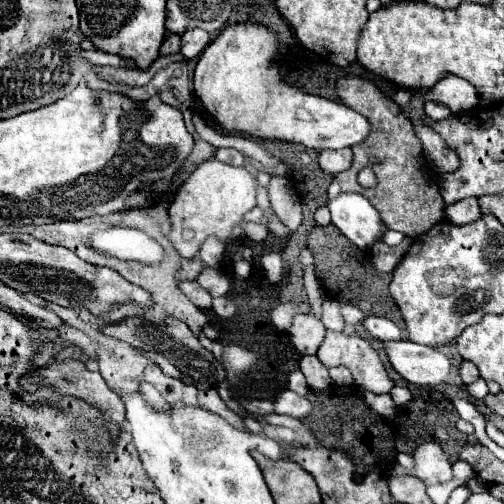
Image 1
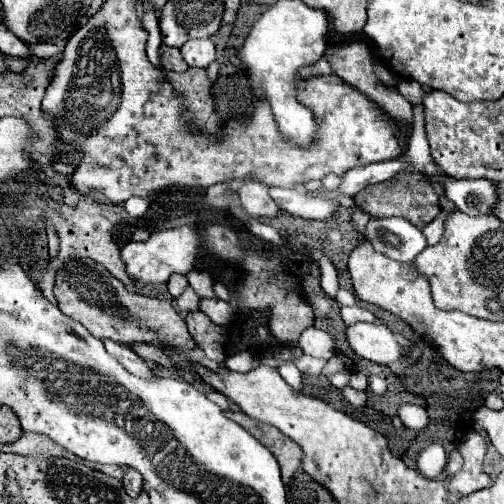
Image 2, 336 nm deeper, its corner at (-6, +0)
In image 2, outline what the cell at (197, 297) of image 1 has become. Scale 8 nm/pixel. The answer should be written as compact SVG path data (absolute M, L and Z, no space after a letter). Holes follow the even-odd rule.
M174 274L174 276L170 276L170 280L168 280L168 292L170 292L174 298L178 298L178 296L184 292L186 286L188 286L188 280L186 280L184 274Z

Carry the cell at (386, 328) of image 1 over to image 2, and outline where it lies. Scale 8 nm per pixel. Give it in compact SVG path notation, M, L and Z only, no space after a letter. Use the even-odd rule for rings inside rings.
M342 306L342 320L350 326L350 324L356 324L356 322L374 322L376 316L372 312L368 312L366 308L360 308L360 306Z

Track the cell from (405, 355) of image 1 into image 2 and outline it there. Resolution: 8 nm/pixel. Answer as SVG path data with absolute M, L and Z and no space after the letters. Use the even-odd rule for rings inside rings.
M352 324L346 328L346 338L350 338L350 348L360 358L376 364L390 364L402 356L402 348L394 340L394 334L382 324Z

